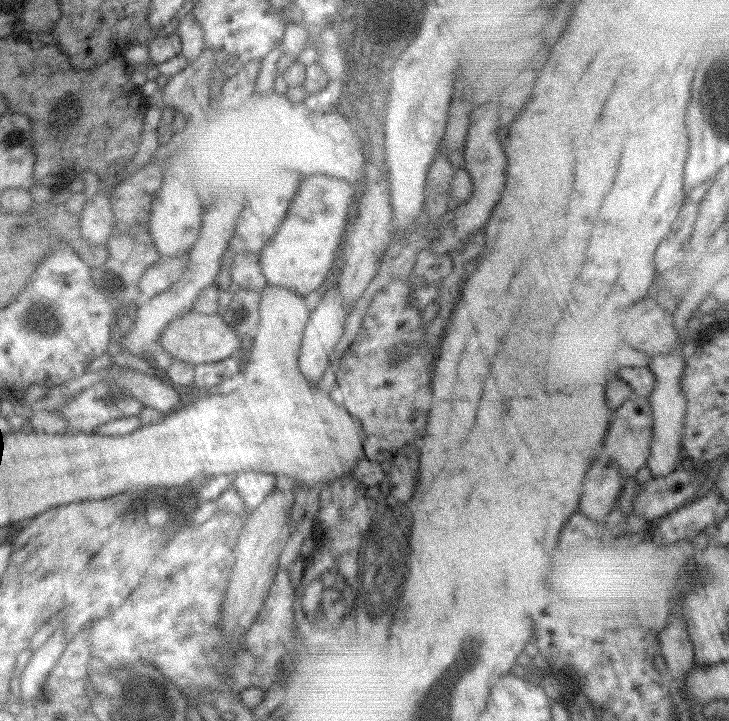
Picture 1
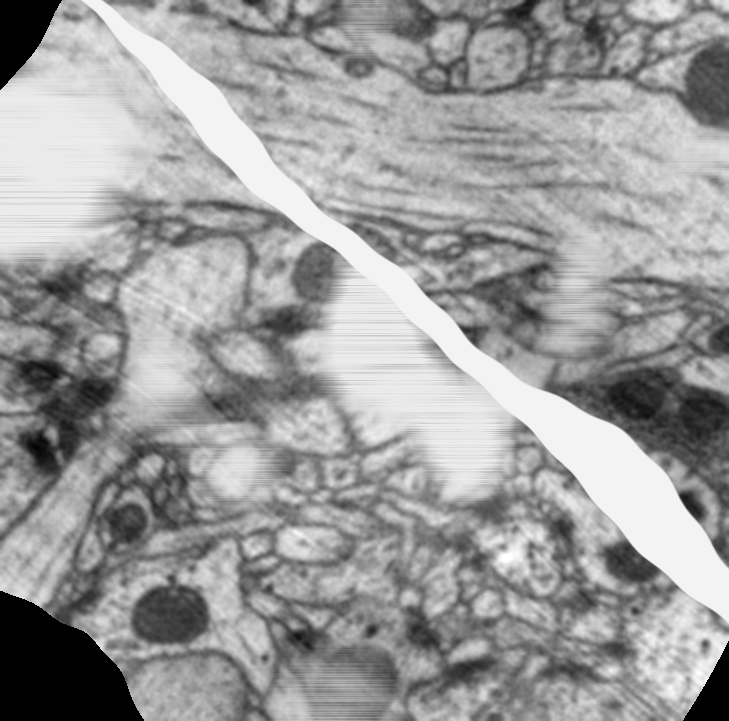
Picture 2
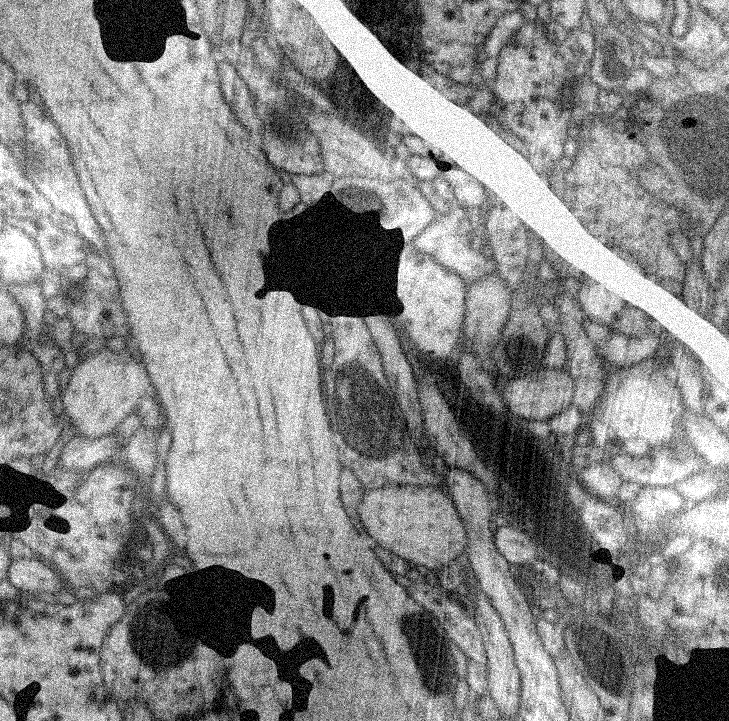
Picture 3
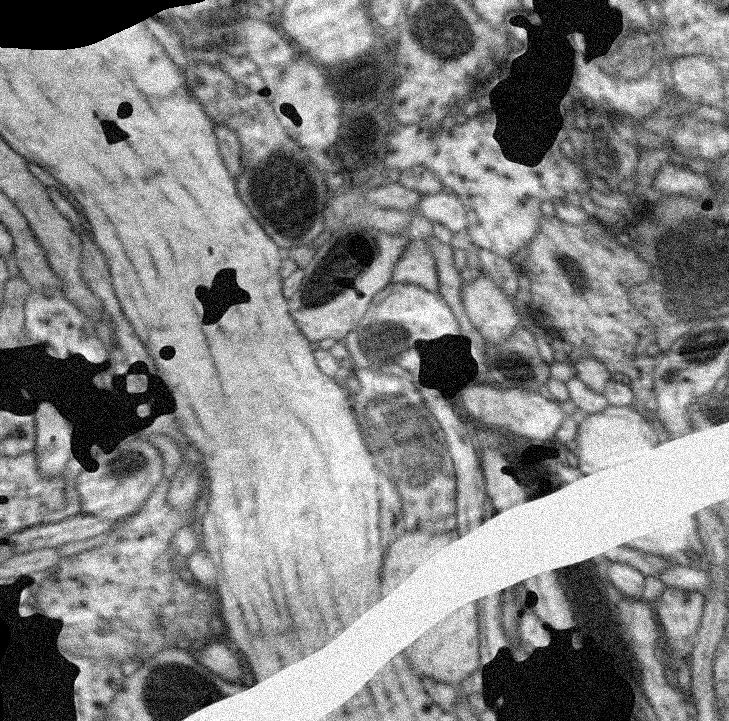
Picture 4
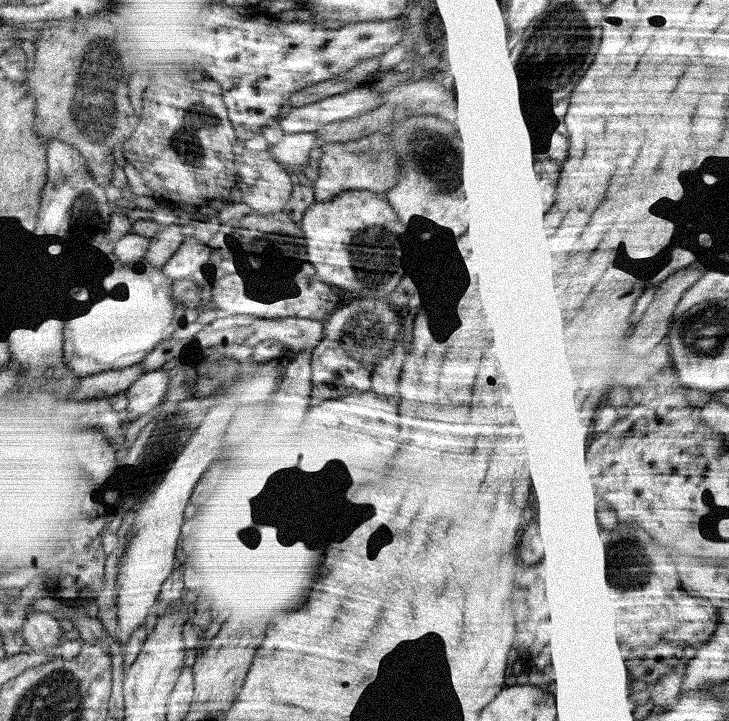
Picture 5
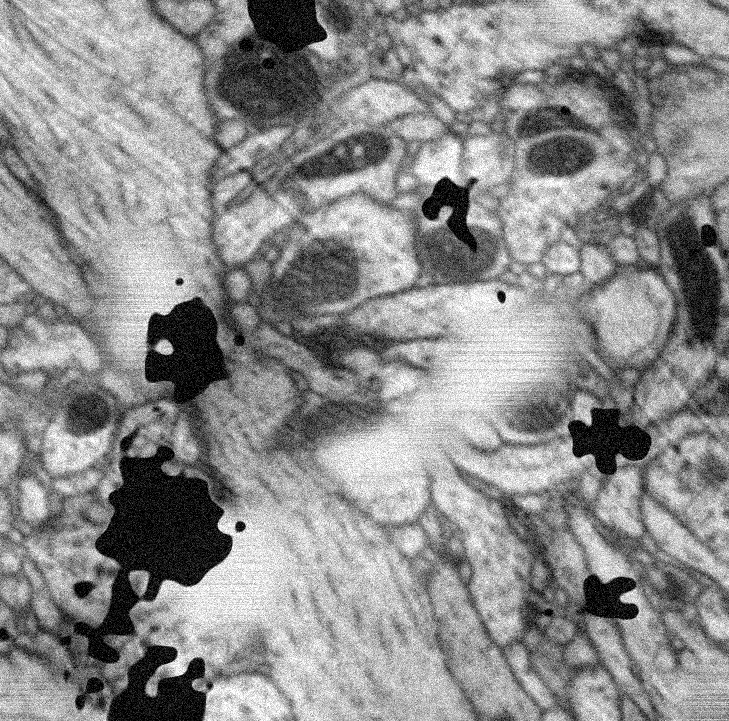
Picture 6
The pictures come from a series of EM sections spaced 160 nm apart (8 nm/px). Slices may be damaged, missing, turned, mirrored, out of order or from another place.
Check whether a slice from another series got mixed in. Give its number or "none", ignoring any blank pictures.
none

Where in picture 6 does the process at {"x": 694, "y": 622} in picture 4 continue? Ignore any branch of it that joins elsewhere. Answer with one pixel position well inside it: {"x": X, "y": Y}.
{"x": 617, "y": 506}

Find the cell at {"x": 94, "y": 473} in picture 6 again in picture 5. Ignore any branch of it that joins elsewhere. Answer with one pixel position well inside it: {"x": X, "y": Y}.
{"x": 715, "y": 416}

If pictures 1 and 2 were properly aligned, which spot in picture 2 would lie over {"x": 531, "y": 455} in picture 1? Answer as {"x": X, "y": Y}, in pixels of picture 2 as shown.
{"x": 313, "y": 97}

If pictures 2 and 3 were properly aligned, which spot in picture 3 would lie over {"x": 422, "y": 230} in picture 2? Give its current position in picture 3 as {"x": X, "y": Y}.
{"x": 317, "y": 355}

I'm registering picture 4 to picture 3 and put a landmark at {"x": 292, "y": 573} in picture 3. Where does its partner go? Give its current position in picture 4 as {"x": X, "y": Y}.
{"x": 353, "y": 708}

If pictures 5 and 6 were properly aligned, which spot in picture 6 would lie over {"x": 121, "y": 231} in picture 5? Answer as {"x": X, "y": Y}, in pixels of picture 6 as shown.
{"x": 639, "y": 230}

